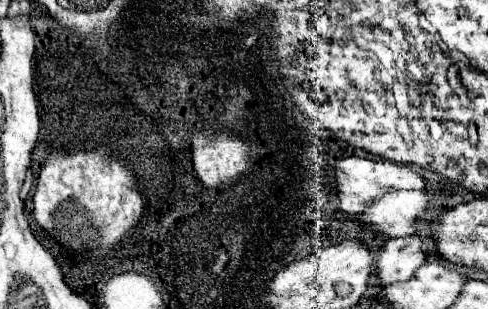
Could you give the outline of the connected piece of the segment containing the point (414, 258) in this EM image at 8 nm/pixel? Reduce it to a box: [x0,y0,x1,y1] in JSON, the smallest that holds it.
[375,236,427,284]

